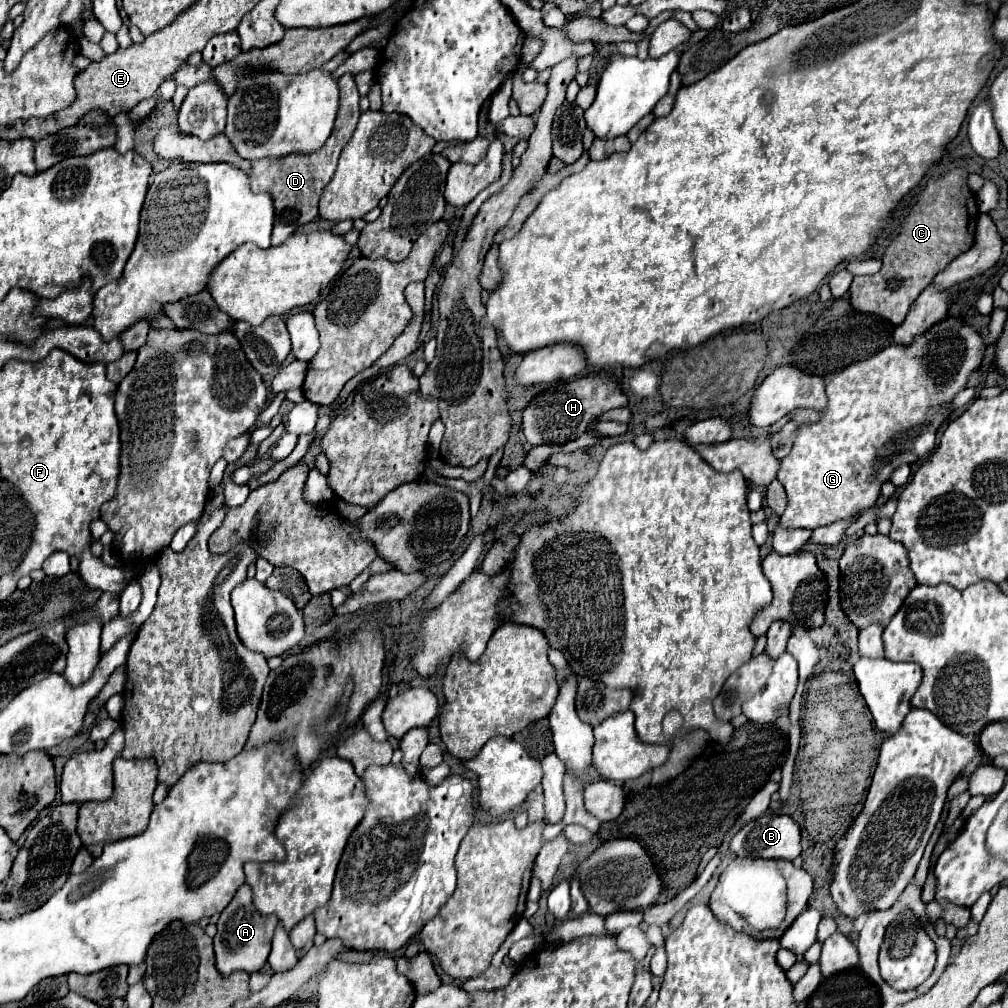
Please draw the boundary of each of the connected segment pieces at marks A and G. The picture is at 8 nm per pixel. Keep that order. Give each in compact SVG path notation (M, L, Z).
M244 883L218 919L218 933L214 937L214 955L218 973L222 977L228 977L234 971L246 971L246 973L262 971L270 955L270 941L276 925L278 925L276 917L262 917L260 913L256 913L252 905L252 889Z
M946 317L942 319L940 323L936 323L934 329L928 329L920 335L914 337L914 341L910 345L902 345L902 343L894 343L886 349L882 349L880 353L872 355L870 359L866 361L858 361L858 363L852 363L848 365L846 369L842 369L840 373L836 373L828 385L826 385L826 395L828 395L828 403L822 411L818 411L820 419L814 421L814 423L802 423L798 425L796 429L796 441L792 445L792 451L780 461L780 471L778 471L778 481L784 485L786 489L786 495L788 495L788 507L786 511L782 513L780 521L778 521L778 527L782 529L816 529L816 527L824 527L824 525L830 525L834 521L840 521L840 519L848 519L848 517L854 517L854 515L860 515L864 511L868 511L870 507L874 507L876 499L880 497L880 489L886 481L890 481L890 475L900 467L900 465L916 465L918 461L926 459L932 449L934 449L934 441L936 441L936 431L942 427L942 423L950 417L952 413L952 399L954 395L958 395L960 391L966 389L966 383L970 379L970 375L982 365L982 359L984 359L984 349L986 349L986 343L984 343L984 337L970 325L966 323L964 319L960 317Z

